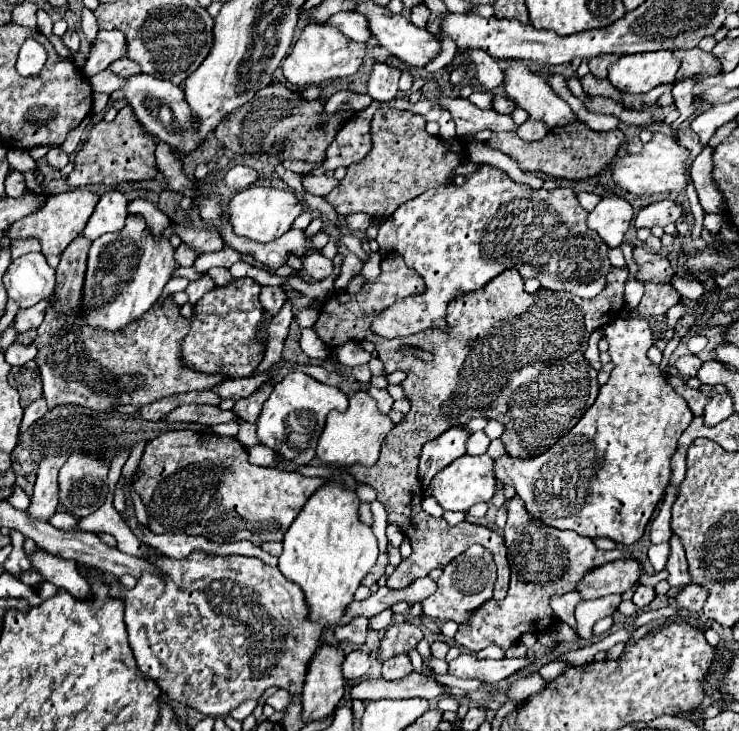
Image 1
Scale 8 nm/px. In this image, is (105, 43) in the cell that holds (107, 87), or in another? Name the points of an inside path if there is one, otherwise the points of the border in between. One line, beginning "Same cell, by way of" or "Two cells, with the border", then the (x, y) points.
Two cells, with the border (89, 78), (91, 78), (93, 75), (96, 75), (97, 73), (100, 73), (101, 71), (107, 70)

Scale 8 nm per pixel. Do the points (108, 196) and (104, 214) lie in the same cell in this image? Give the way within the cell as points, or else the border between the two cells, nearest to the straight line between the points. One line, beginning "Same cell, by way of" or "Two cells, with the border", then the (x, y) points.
Same cell, by way of (105, 204)

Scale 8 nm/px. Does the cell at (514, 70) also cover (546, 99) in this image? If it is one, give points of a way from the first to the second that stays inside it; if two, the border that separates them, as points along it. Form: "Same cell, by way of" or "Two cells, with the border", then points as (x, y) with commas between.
Same cell, by way of (531, 82)

